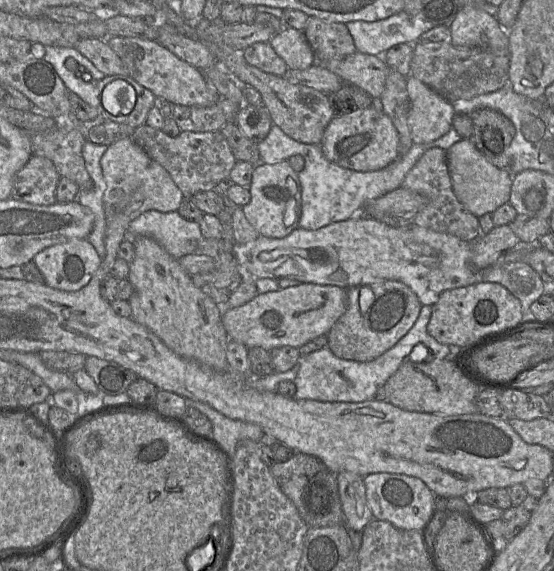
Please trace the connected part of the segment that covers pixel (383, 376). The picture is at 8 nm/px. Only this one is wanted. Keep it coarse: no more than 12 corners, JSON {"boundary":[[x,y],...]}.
{"boundary":[[432,306],[370,362],[326,347],[301,356],[295,400],[372,400],[405,362],[447,359],[427,333]]}

